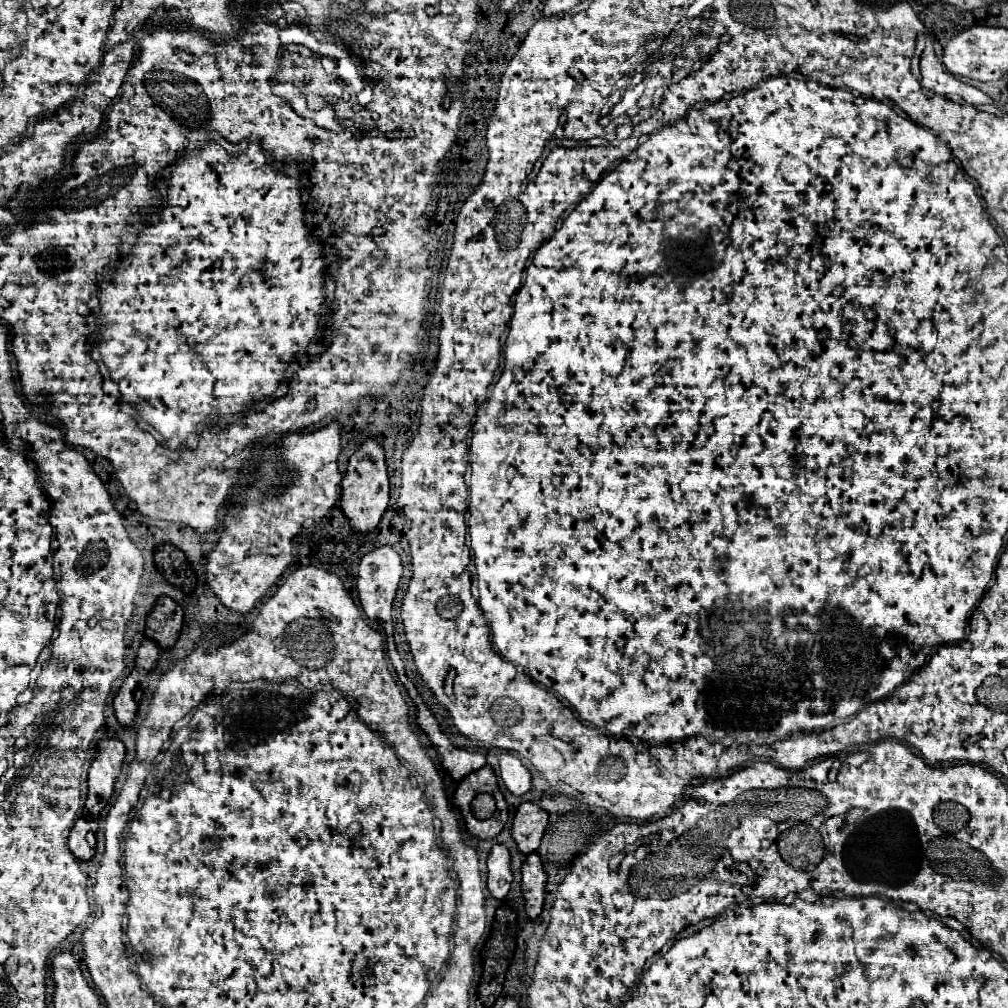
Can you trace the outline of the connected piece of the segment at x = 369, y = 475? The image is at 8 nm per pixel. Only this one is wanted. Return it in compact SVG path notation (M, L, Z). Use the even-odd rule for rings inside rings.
M369 438L361 450L357 450L347 466L347 474L343 478L343 496L341 496L341 510L349 518L353 532L369 534L377 528L383 512L387 510L390 499L389 477L385 463L385 454L381 444L375 438Z

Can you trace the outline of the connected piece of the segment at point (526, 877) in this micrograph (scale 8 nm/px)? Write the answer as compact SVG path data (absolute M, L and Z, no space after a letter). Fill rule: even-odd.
M529 854L521 866L521 890L525 898L525 910L529 922L535 922L543 912L543 896L545 896L545 870L539 854Z

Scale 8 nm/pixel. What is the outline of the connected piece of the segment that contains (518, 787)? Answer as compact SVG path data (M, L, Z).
M501 754L499 756L499 768L501 768L501 780L507 786L507 790L515 796L523 796L531 788L531 774L521 764L521 760L513 754Z

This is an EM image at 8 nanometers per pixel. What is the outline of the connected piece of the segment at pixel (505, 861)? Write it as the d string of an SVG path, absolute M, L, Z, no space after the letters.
M495 844L487 858L487 888L489 894L497 900L503 900L509 892L509 884L513 880L509 850L503 844Z

